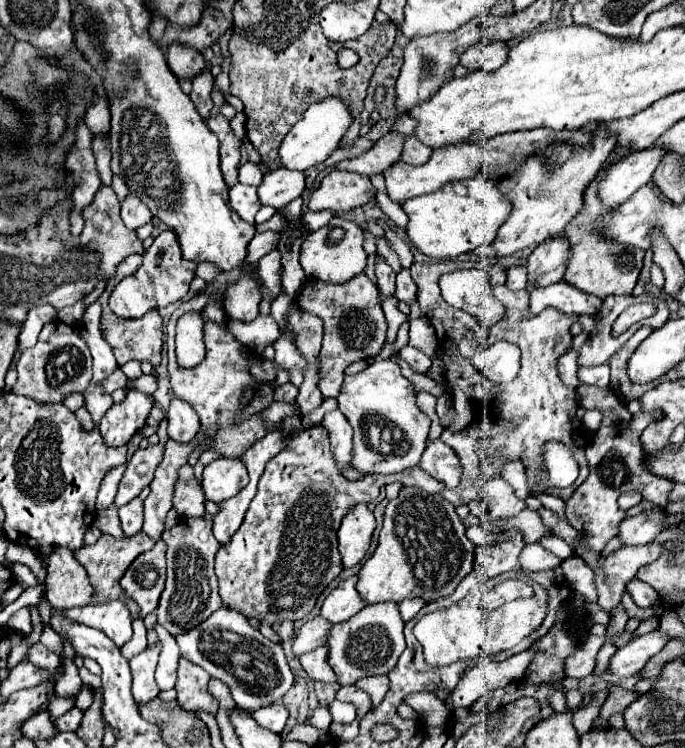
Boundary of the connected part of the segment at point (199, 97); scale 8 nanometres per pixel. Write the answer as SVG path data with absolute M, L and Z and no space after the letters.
M202 73L198 77L194 77L192 81L192 93L190 93L190 99L194 101L200 117L206 121L210 117L210 111L212 111L212 99L210 99L210 93L212 93L212 81L214 77L210 73Z

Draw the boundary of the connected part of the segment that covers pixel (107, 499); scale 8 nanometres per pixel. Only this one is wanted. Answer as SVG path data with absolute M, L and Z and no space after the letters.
M126 464L120 465L116 467L116 469L112 469L110 473L106 474L102 481L102 487L100 487L98 492L96 509L104 511L104 509L108 509L108 507L112 505L112 501L114 501L114 497L116 497L118 485L123 477L125 469Z

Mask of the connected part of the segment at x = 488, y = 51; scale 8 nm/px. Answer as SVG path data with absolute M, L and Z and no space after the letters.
M486 41L472 45L468 51L462 53L460 65L464 65L468 71L494 71L506 63L508 57L508 47L502 41Z

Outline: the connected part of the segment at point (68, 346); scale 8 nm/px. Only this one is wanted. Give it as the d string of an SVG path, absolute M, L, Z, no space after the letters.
M52 321L42 329L38 343L20 355L16 369L18 381L12 393L30 397L38 403L60 403L74 391L82 393L92 379L90 351L86 349L78 327L66 325L62 321Z

